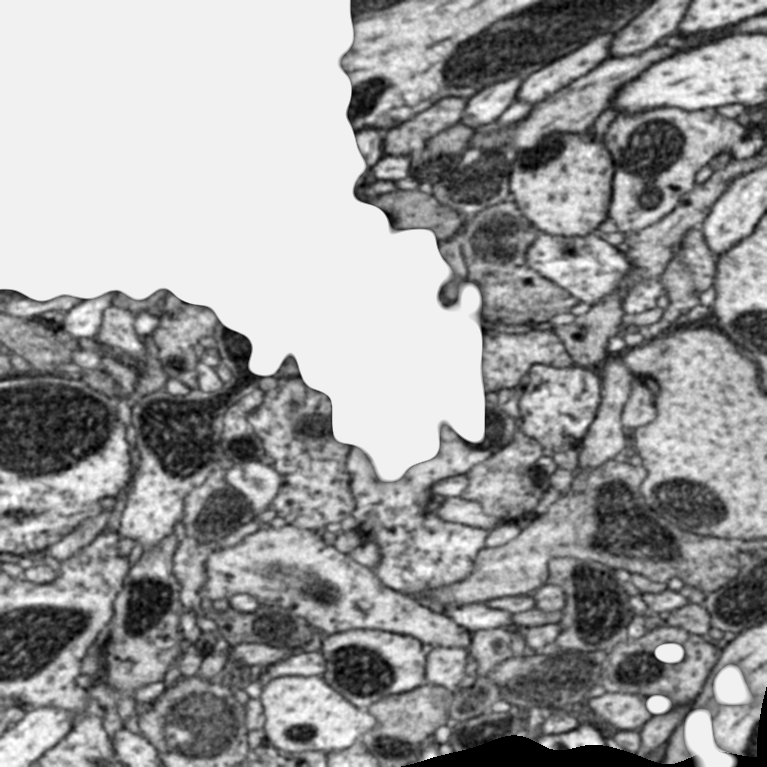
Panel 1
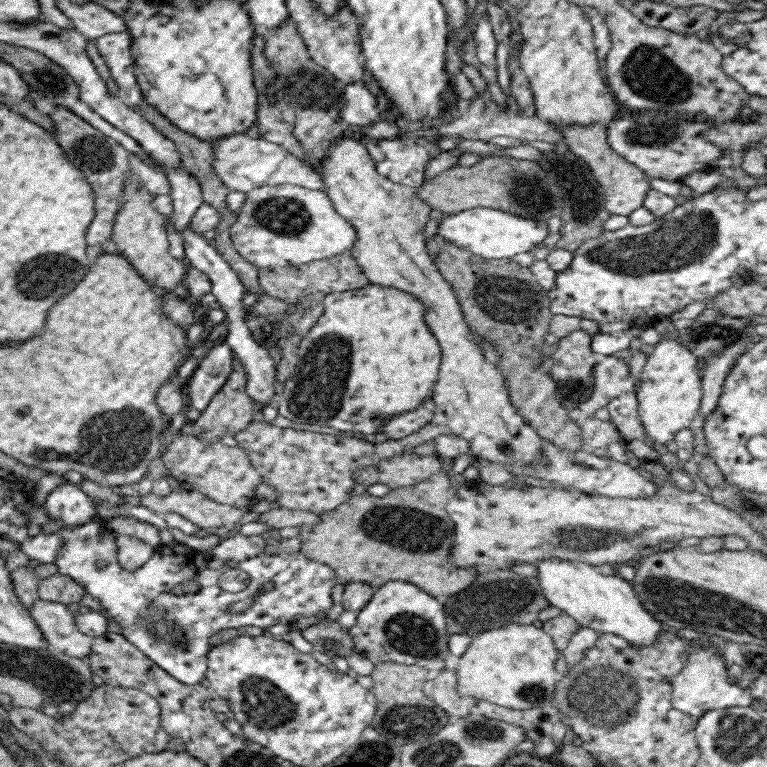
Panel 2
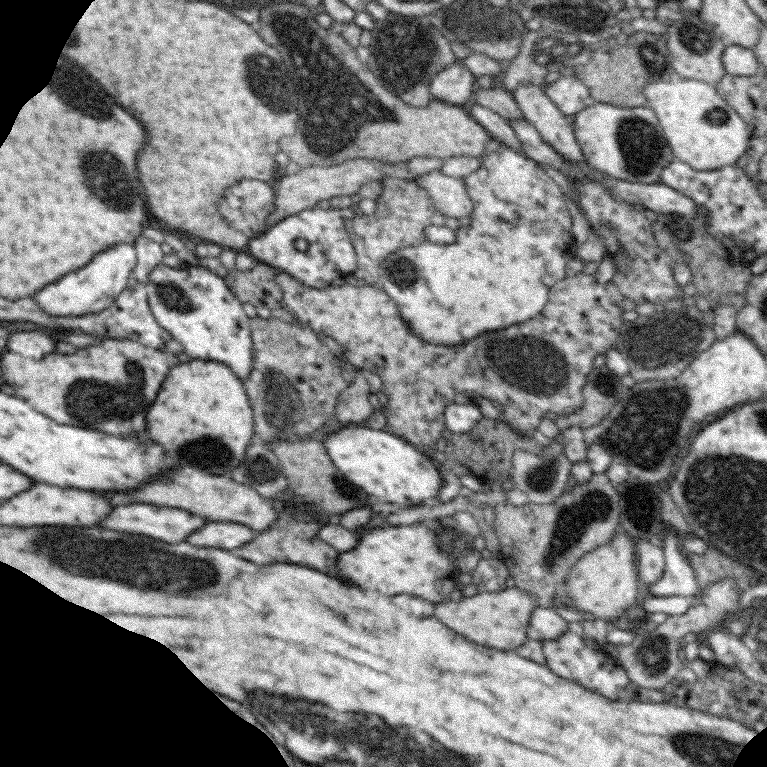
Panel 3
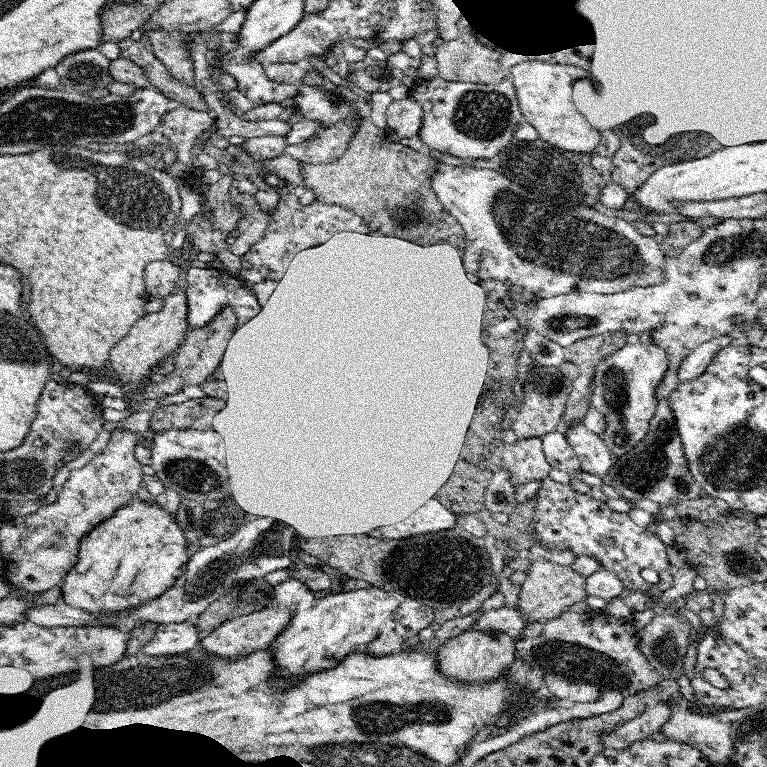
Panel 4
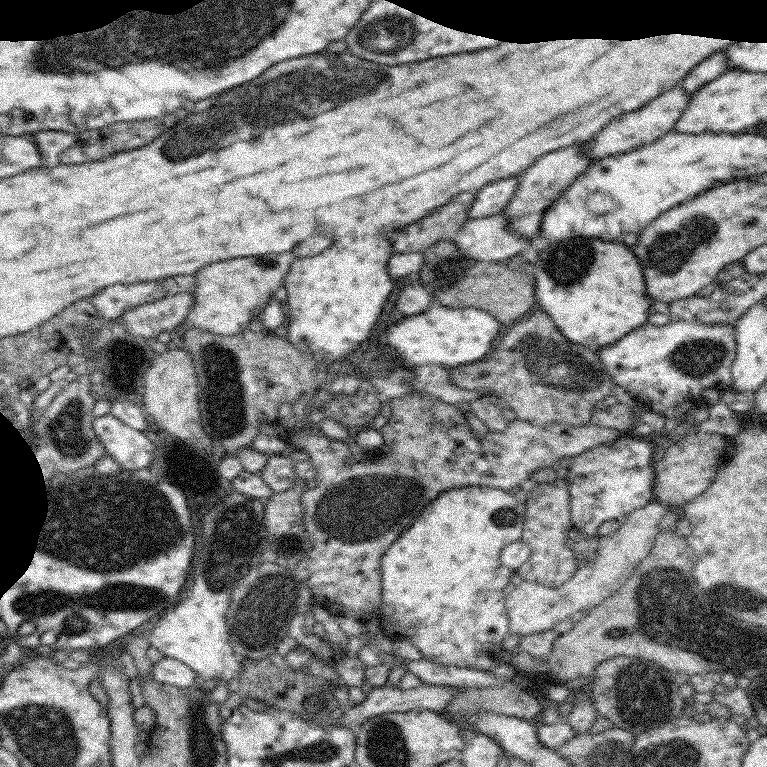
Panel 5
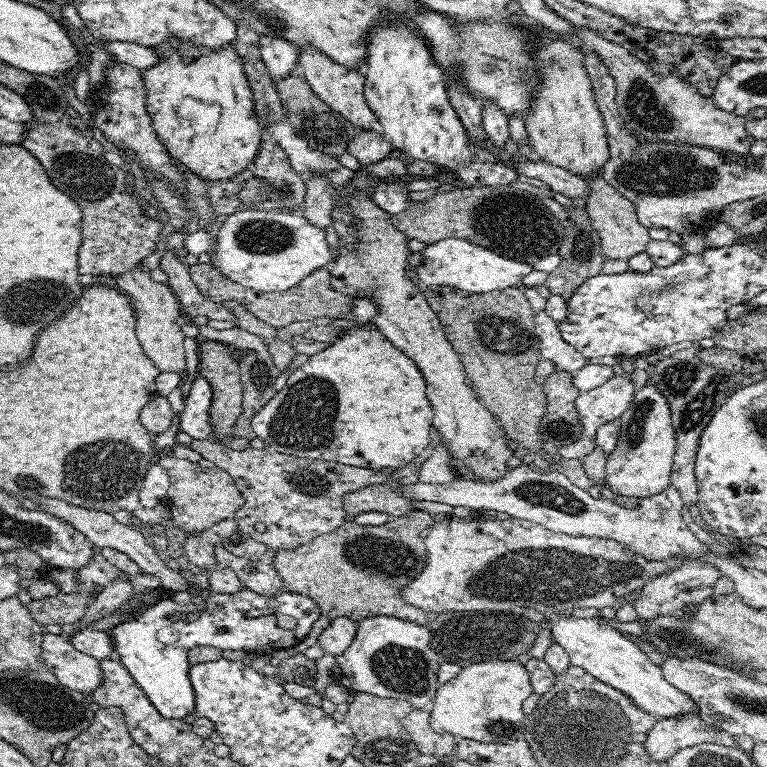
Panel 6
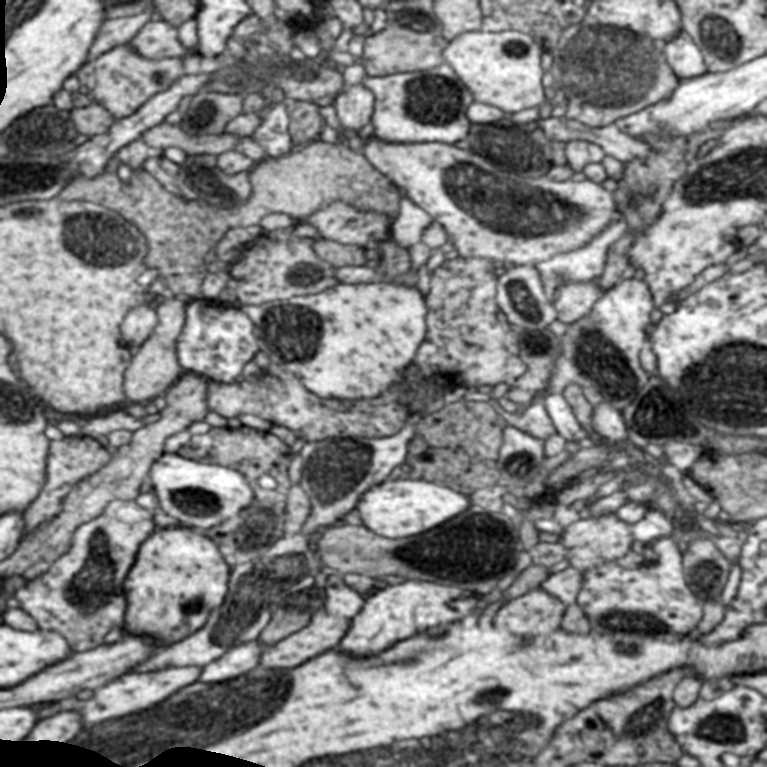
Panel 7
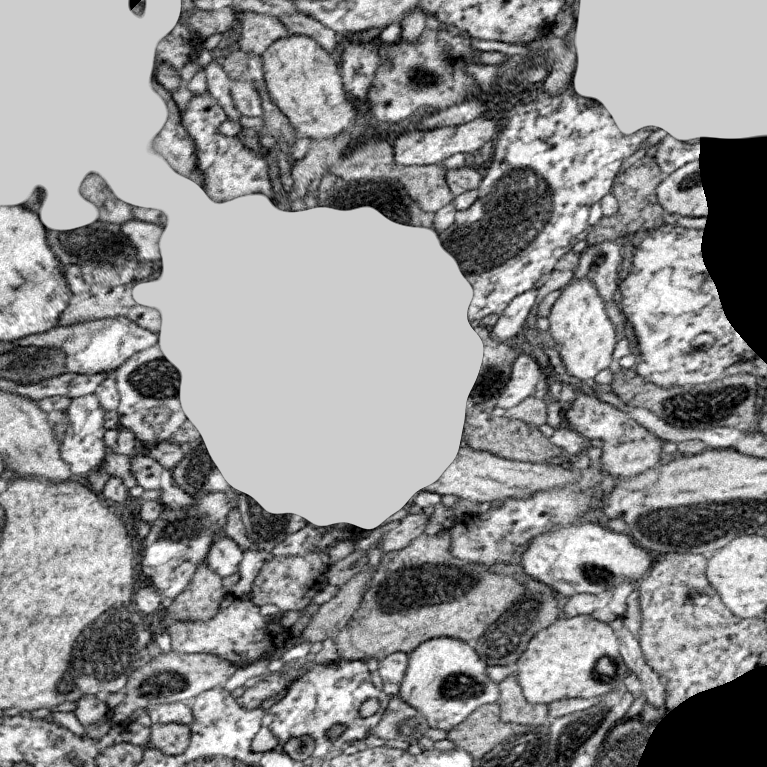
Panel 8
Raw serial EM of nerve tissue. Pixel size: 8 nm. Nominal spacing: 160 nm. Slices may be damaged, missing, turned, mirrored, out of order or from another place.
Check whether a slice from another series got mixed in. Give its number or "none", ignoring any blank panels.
none

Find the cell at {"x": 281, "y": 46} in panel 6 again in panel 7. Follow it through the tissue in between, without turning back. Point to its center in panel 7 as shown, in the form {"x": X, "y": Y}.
{"x": 242, "y": 659}

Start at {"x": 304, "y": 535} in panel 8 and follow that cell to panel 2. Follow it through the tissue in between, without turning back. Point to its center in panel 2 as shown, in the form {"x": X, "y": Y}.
{"x": 398, "y": 427}

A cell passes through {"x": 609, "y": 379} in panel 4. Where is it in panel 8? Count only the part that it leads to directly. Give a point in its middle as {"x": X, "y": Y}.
{"x": 581, "y": 328}

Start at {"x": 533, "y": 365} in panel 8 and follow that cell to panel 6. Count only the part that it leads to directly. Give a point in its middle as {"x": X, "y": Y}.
{"x": 609, "y": 401}

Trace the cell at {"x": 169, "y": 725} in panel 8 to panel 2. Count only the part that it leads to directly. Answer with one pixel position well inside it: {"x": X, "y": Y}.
{"x": 132, "y": 553}

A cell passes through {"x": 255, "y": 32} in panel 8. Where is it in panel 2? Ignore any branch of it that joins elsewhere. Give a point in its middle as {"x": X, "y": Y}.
{"x": 647, "y": 67}

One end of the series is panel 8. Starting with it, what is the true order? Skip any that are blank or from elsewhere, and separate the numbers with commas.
8, 2, 6, 4, 7, 1, 3, 5

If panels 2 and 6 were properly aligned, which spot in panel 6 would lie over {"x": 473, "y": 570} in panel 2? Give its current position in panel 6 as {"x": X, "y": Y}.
{"x": 459, "y": 601}

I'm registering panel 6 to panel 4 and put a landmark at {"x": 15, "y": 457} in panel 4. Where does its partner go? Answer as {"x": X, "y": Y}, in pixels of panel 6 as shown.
{"x": 74, "y": 194}

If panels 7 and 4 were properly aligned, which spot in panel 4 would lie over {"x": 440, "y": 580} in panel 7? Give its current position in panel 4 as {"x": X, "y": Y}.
{"x": 404, "y": 587}

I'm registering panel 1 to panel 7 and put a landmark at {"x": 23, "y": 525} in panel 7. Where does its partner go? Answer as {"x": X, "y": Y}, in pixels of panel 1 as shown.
{"x": 727, "y": 205}

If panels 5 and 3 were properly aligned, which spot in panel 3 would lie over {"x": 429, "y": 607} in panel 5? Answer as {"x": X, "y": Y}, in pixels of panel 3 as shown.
{"x": 526, "y": 242}

